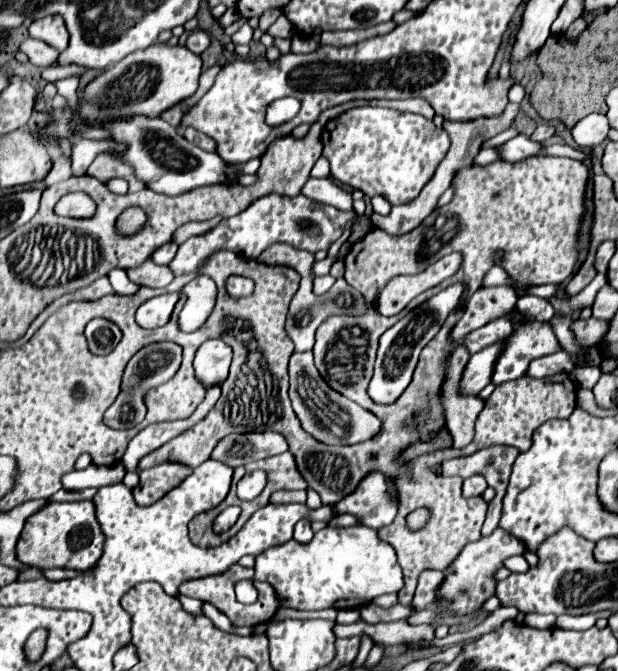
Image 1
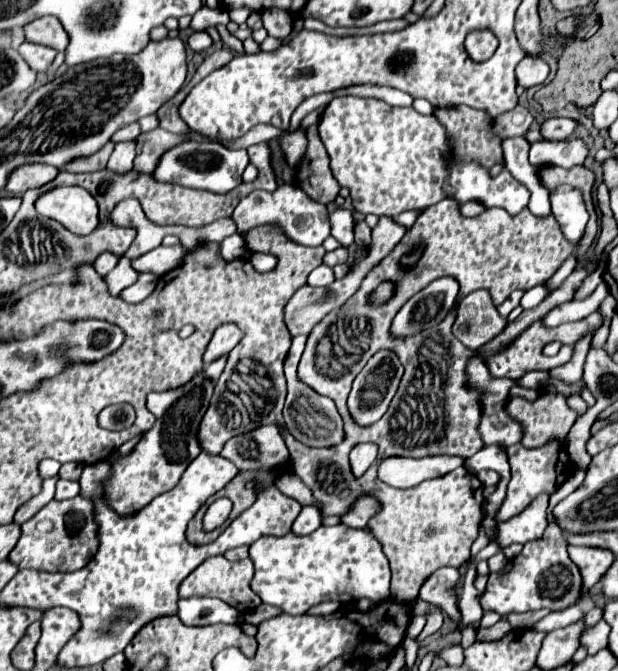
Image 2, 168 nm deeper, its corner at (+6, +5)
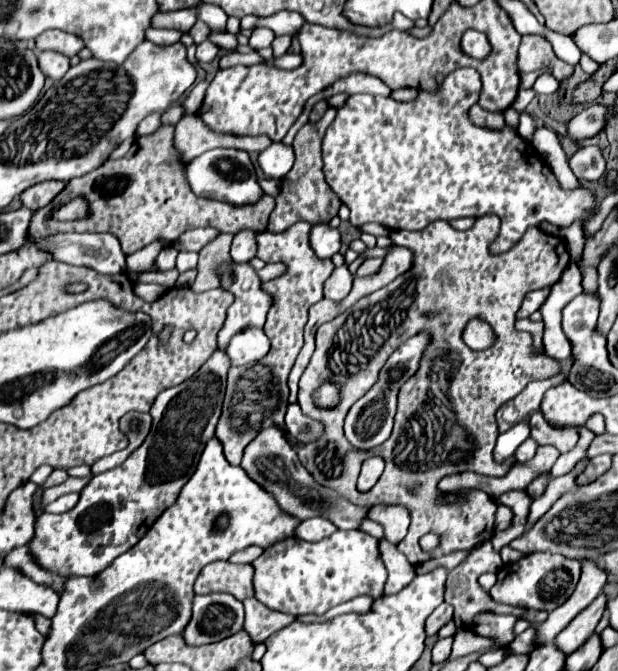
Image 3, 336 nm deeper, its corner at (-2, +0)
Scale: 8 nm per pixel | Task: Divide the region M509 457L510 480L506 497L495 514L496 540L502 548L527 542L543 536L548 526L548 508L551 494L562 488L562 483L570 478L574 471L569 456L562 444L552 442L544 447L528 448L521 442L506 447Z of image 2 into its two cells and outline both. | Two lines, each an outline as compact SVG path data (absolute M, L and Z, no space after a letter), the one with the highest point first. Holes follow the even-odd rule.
M517 442L515 445L506 447L506 454L509 457L510 480L506 497L495 514L496 522L515 518L515 515L526 510L539 494L552 494L560 490L562 483L566 482L574 471L574 465L560 443L552 442L544 447L528 448L524 447L521 442Z
M539 494L524 511L515 518L497 522L496 540L502 548L518 543L522 546L527 542L543 536L548 526L548 508L551 494Z

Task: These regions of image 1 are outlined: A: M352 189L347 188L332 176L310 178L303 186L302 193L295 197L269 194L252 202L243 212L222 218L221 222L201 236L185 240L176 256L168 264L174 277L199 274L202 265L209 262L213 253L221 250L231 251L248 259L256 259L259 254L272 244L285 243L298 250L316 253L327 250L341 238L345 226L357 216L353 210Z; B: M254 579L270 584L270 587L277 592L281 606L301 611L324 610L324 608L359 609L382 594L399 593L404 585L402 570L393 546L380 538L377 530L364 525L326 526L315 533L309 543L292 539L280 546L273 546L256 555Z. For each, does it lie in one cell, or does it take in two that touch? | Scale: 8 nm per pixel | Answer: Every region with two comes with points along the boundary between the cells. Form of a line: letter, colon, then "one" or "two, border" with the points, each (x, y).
A: two, border (302, 192), (314, 201), (332, 205), (339, 210), (352, 209)
B: one

